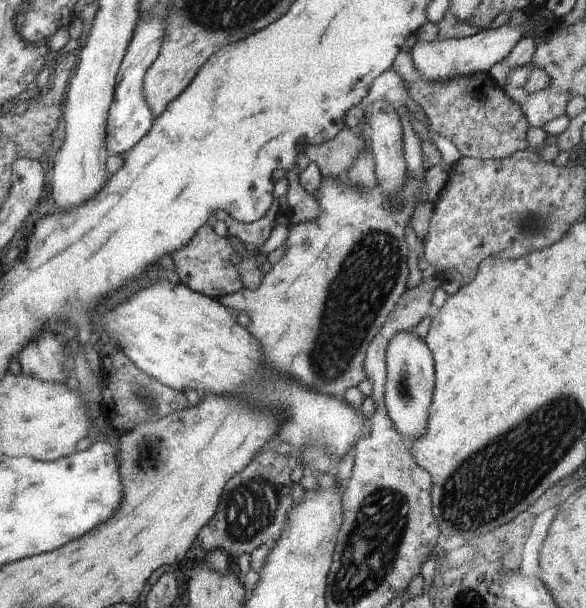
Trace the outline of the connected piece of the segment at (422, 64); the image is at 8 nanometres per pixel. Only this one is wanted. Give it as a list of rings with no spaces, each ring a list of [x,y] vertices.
[[[528,18],[522,25],[504,24],[501,27],[488,29],[467,38],[451,38],[448,40],[434,40],[433,42],[415,40],[411,56],[416,71],[434,83],[434,81],[450,81],[452,77],[466,77],[476,73],[486,73],[490,67],[500,63],[508,53],[514,49],[526,32],[532,29],[532,21]]]

